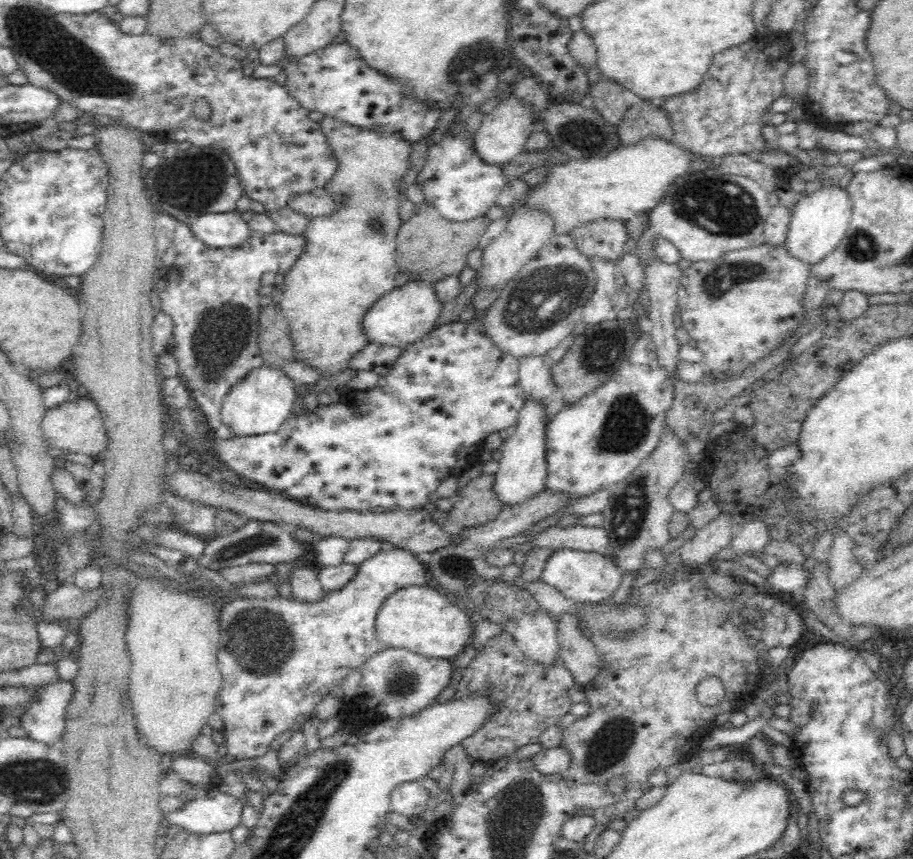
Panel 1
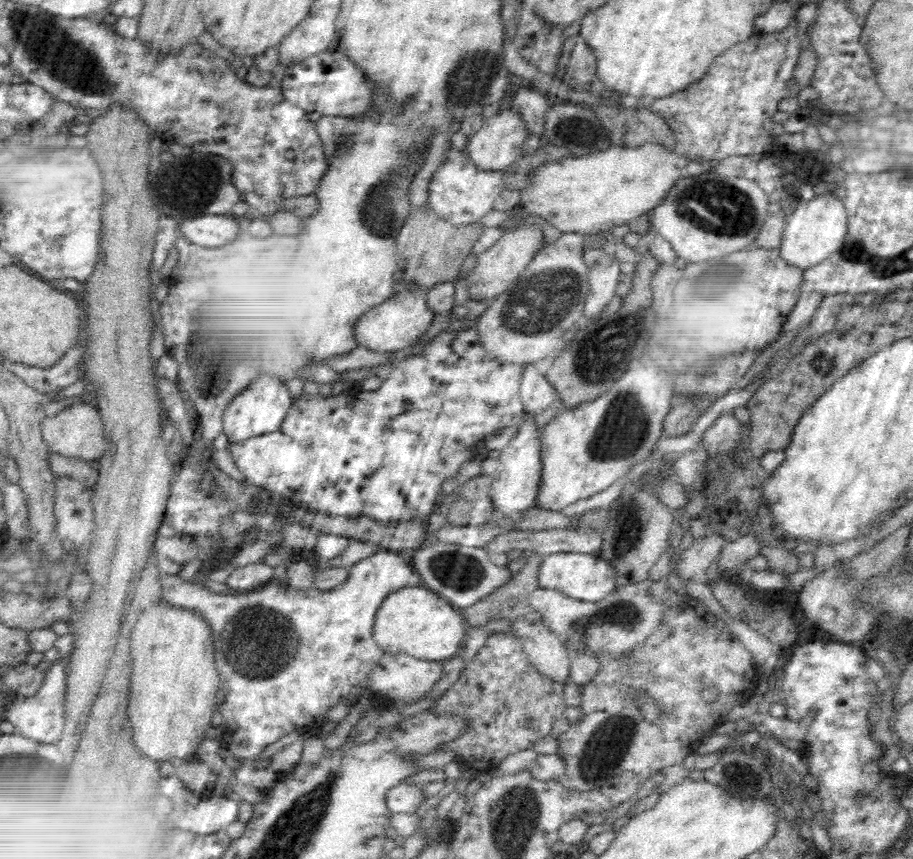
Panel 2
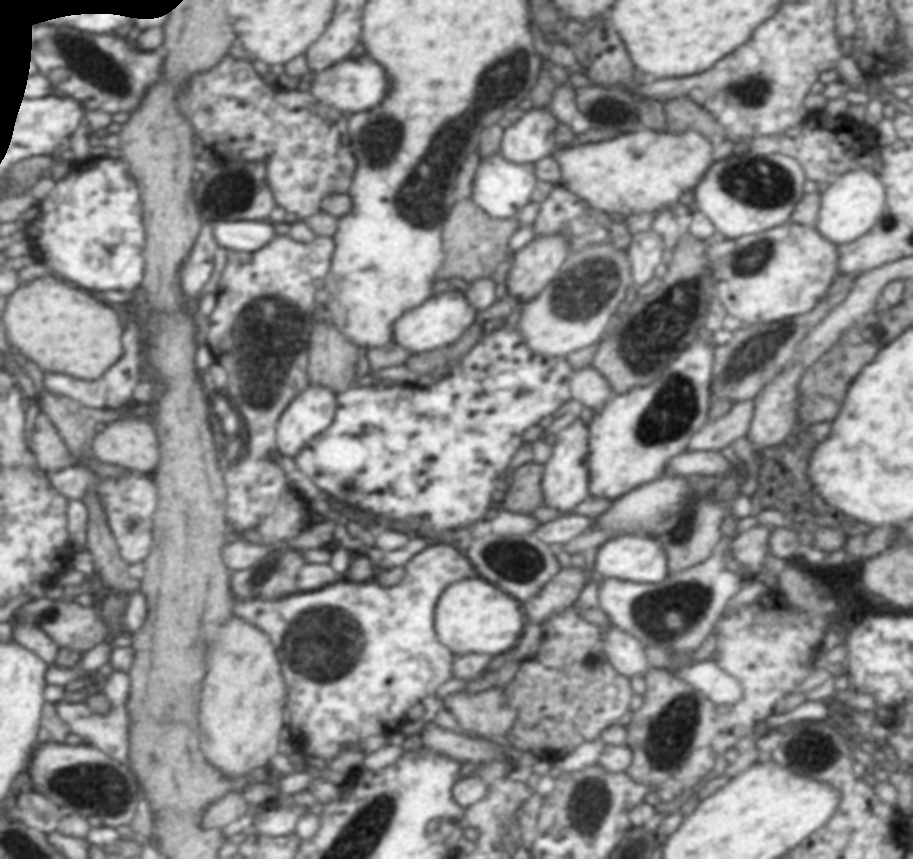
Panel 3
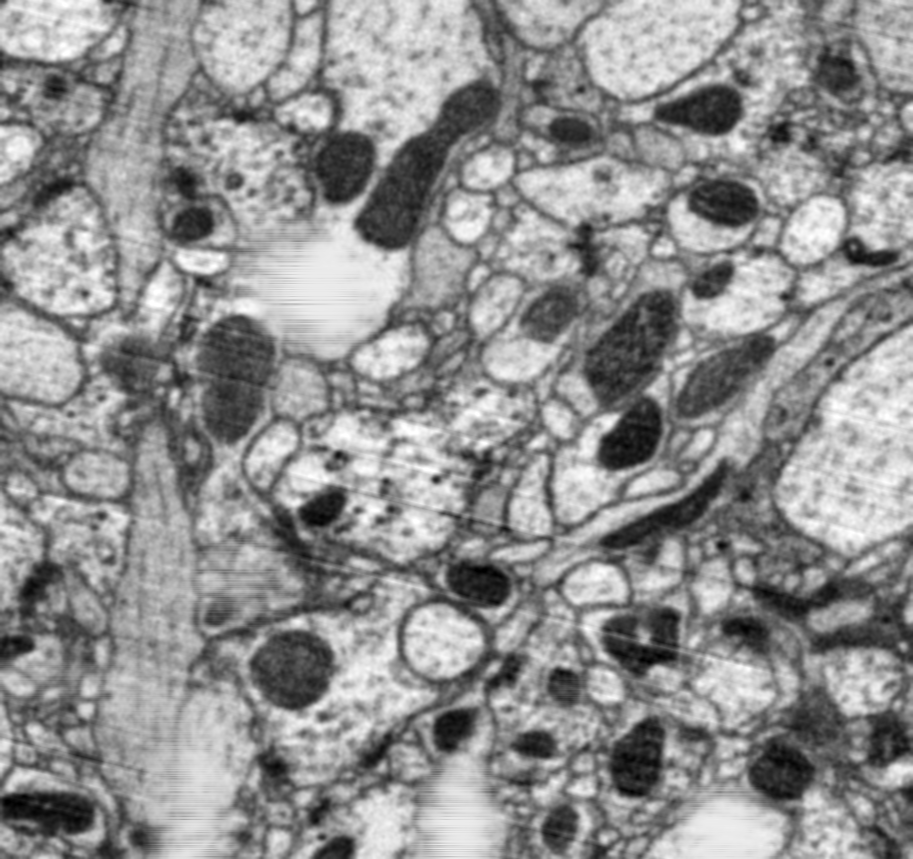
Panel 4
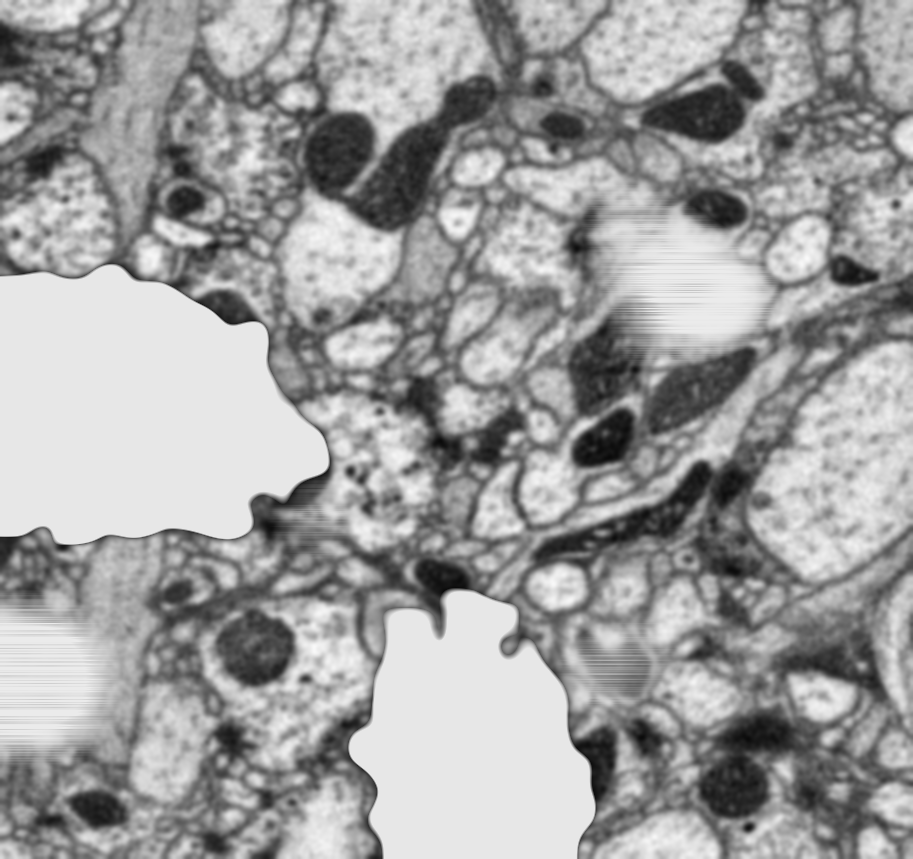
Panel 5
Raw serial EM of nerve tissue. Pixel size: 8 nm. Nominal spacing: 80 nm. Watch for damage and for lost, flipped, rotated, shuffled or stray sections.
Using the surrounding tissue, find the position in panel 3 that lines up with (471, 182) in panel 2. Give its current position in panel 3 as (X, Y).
(511, 170)

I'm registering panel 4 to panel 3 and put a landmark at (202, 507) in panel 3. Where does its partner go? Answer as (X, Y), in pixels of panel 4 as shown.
(171, 532)

